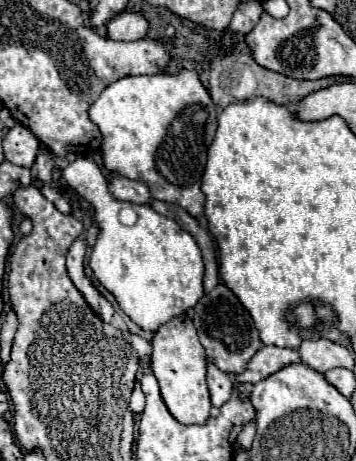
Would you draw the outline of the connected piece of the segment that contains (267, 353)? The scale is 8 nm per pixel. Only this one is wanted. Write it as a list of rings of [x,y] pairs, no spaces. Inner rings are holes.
[[[263,346],[247,364],[247,370],[239,376],[235,376],[237,382],[247,382],[247,384],[257,384],[265,380],[267,376],[279,372],[285,366],[291,364],[303,364],[301,356],[297,350],[291,348],[279,348],[279,346]]]

